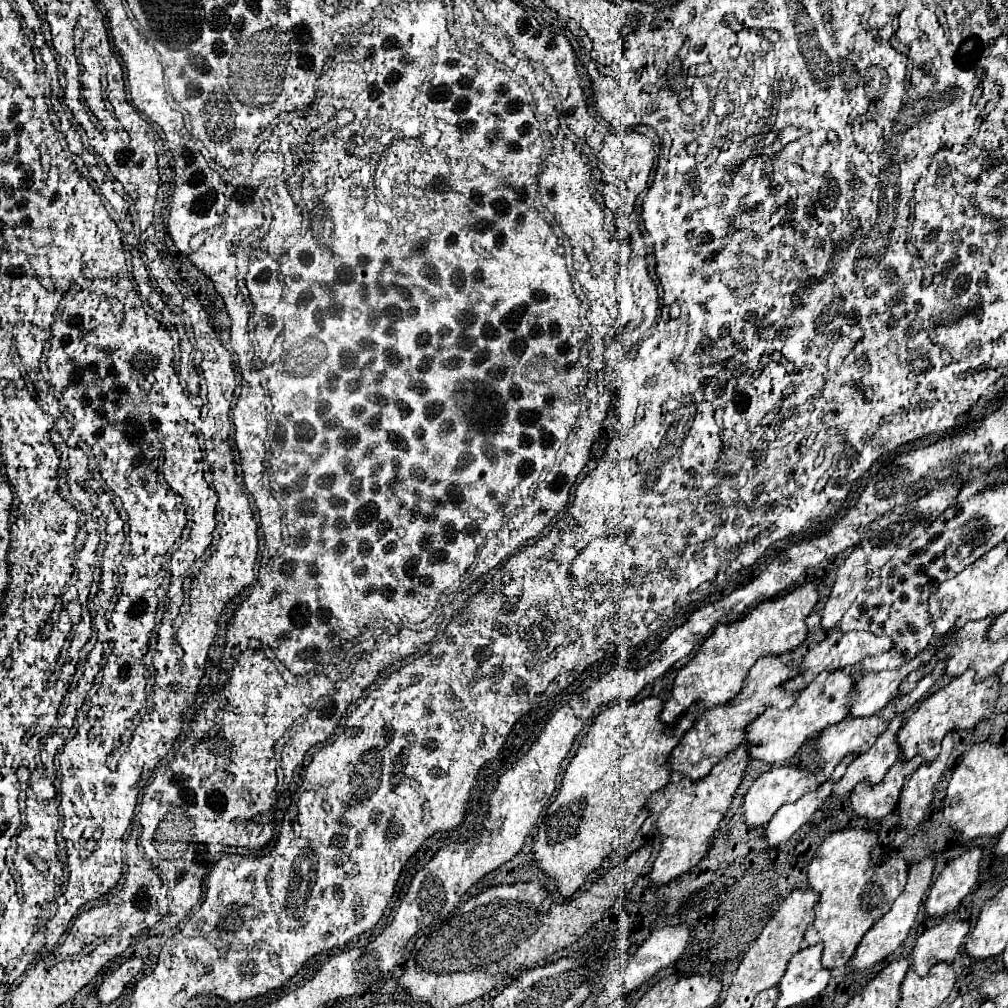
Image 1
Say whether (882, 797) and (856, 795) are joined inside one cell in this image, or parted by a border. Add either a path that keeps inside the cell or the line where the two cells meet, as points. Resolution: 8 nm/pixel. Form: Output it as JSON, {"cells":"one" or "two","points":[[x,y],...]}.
{"cells":"one","points":[[869,796]]}

